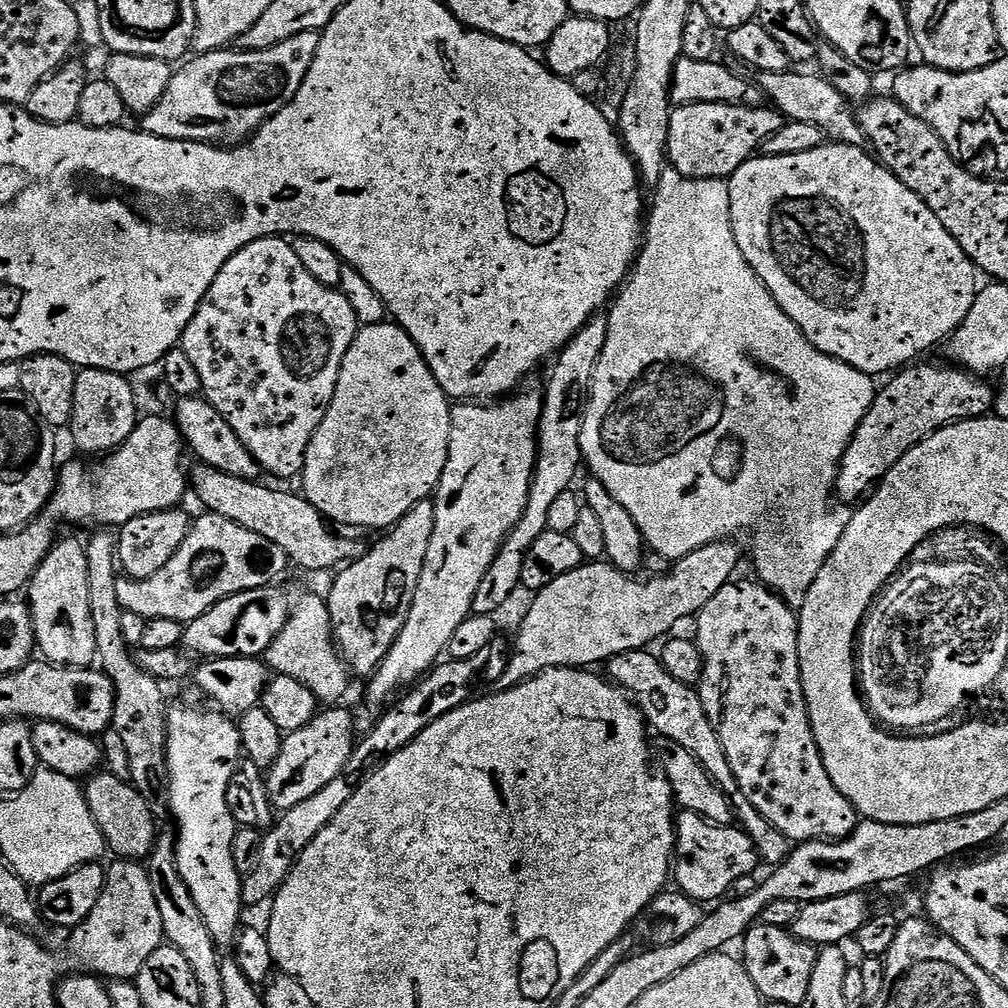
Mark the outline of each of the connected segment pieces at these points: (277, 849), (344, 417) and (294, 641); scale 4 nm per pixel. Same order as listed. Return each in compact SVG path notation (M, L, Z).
M341 776L324 786L313 797L306 798L297 806L287 809L281 815L284 817L272 829L267 829L264 832L262 854L258 860L258 866L243 877L244 898L249 905L260 904L263 900L268 902L275 897L284 885L284 881L287 880L288 875L295 868L296 861L306 850L306 846L310 846L310 842L314 842L316 835L331 822L334 814L338 814L342 810L351 798L353 791L353 784L350 784L346 776Z
M385 322L383 324L369 324L361 327L357 331L354 342L350 346L350 350L346 350L346 358L342 358L342 370L338 374L338 382L336 383L336 389L334 390L334 398L330 402L330 406L326 410L326 414L322 418L322 422L318 426L318 430L314 434L314 438L310 442L310 446L306 450L306 458L304 459L304 471L302 473L302 481L304 480L304 488L302 487L302 494L308 501L321 512L333 525L341 526L340 524L349 524L352 528L384 528L380 530L391 529L392 525L397 524L415 504L429 499L435 493L436 489L440 487L440 479L444 473L444 467L448 461L448 447L450 446L450 434L452 433L452 410L453 405L450 403L450 398L442 390L442 386L434 378L434 374L430 370L430 366L424 360L424 356L420 352L419 346L409 338L407 332L395 322Z
M323 595L304 596L295 601L282 634L268 647L266 660L273 673L302 682L316 695L317 701L325 700L325 705L339 705L348 692L350 672L338 651L328 602Z

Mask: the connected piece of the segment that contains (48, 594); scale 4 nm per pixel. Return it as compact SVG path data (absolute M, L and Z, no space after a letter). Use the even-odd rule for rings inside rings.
M57 539L26 589L31 607L31 627L39 651L44 651L41 652L43 659L66 668L86 668L97 659L84 549L85 545L76 540Z

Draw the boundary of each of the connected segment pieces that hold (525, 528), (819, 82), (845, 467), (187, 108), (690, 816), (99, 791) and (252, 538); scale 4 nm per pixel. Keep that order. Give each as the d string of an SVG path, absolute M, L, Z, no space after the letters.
M597 314L589 320L588 325L555 357L551 365L552 377L548 380L548 392L543 393L544 409L540 415L540 427L536 441L536 471L532 474L532 485L528 495L528 505L514 530L505 538L500 553L494 558L486 578L478 586L478 594L472 603L472 611L477 616L490 616L499 613L499 608L521 587L520 575L524 559L528 556L530 546L538 542L542 533L548 531L550 506L554 506L558 494L573 487L572 479L576 471L582 468L580 439L584 415L588 409L588 398L592 394L592 379L596 364L602 358L602 350L608 337L607 315Z
M774 70L757 71L754 83L765 97L768 96L773 105L783 112L789 121L810 122L810 126L818 126L825 137L841 144L849 144L855 148L864 148L866 137L853 105L832 85L832 81L823 75L811 76L808 72L775 72Z
M919 364L897 371L891 377L893 380L877 391L836 475L834 492L839 499L841 496L844 500L859 501L865 494L871 493L911 448L918 446L926 437L933 436L939 428L958 424L962 420L984 418L993 411L993 385L991 388L984 384L988 382L981 377L959 366L943 368L940 364Z
M303 32L270 50L257 52L221 50L193 55L187 63L180 66L185 68L177 67L173 71L170 86L166 86L166 94L158 98L158 102L149 112L143 113L143 131L167 140L197 140L203 144L217 146L239 146L245 143L255 136L256 131L271 116L278 114L278 110L287 106L288 101L294 98L294 94L298 94L314 62L314 54L318 54L319 41L320 32Z
M681 811L674 820L676 826L676 850L674 853L674 880L677 880L679 891L690 899L703 902L703 900L719 901L727 897L728 892L743 876L748 876L758 865L756 846L750 837L739 827L726 824L714 824L711 820L693 812Z
M101 771L93 775L86 784L88 808L92 812L100 832L104 836L105 845L112 848L112 856L121 860L147 861L152 854L158 835L158 820L151 812L151 804L127 779L119 780L110 773Z
M204 514L197 528L196 525L189 527L188 536L182 542L182 546L176 551L174 558L170 558L166 574L154 576L147 581L143 585L144 593L129 604L127 601L126 608L129 613L132 611L144 616L145 621L174 618L178 623L187 626L202 614L206 614L206 610L210 610L218 602L234 594L275 585L279 581L276 579L287 568L290 568L290 561L282 546L274 546L274 542L262 538L262 534L254 534L254 530L246 530L246 526L238 526L238 522L230 522L230 518Z

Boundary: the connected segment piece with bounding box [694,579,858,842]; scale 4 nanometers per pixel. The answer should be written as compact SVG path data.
M739 580L722 586L722 590L706 602L694 620L694 639L700 645L704 658L704 674L698 685L700 701L716 725L730 770L734 770L734 778L738 778L742 794L746 794L749 802L787 840L843 840L855 831L858 813L855 806L840 793L838 786L830 782L830 774L826 774L818 742L812 733L800 677L800 621L797 613L787 600L763 583L751 584L748 580Z

